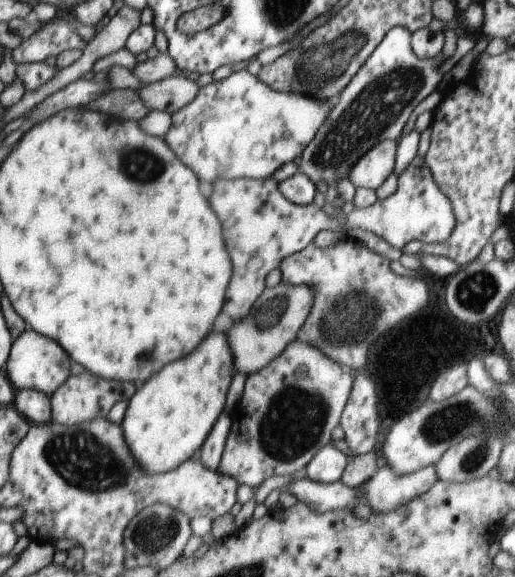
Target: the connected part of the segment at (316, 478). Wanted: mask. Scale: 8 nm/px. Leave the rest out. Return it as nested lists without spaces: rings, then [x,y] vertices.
[[[324,446],[314,454],[313,459],[306,468],[306,477],[313,482],[331,484],[342,477],[342,472],[347,466],[348,458],[334,448]]]

